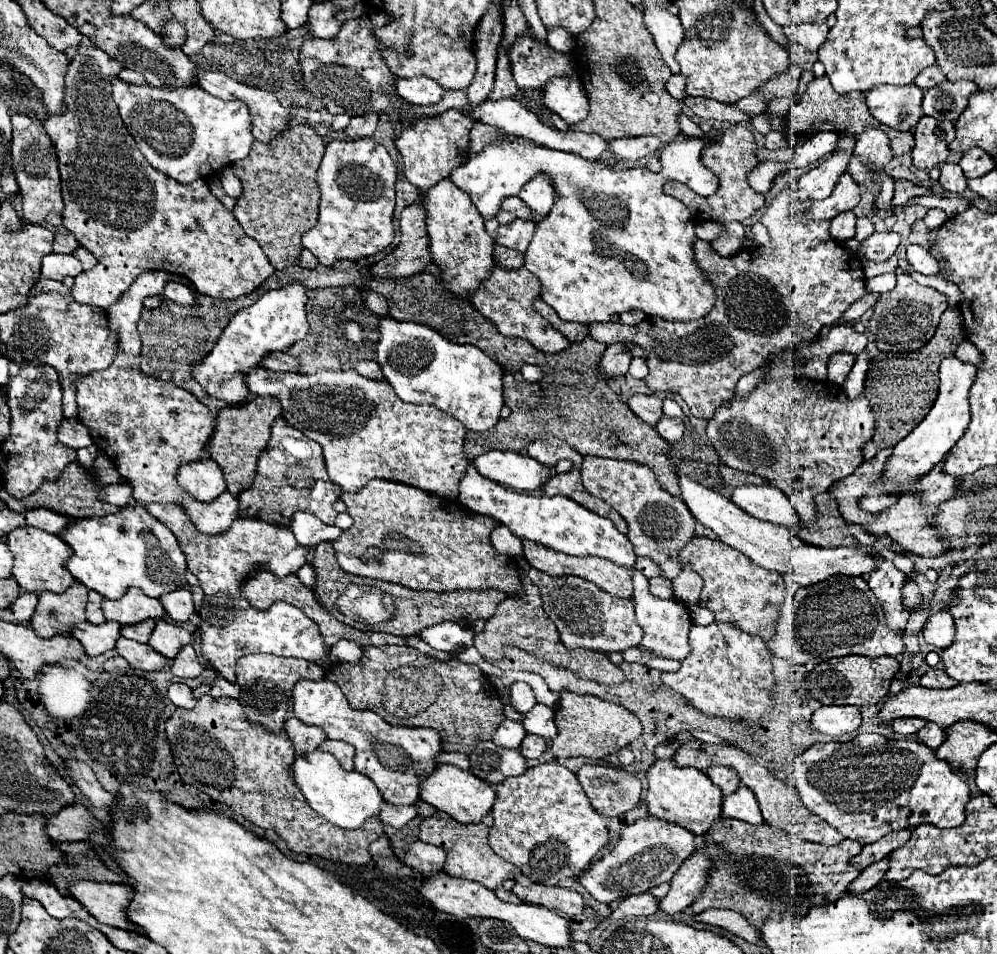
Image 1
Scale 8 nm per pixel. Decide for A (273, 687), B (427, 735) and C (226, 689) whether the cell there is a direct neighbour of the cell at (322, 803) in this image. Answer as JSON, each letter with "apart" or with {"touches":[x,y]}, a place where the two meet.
{"A":"apart","B":{"touches":[373,782]},"C":"apart"}

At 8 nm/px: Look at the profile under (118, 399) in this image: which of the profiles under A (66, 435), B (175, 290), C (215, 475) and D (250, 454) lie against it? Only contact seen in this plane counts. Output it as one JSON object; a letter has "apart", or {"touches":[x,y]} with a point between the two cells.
{"A":{"touches":[87,429]},"B":{"touches":[167,281]},"C":{"touches":[189,492]},"D":{"touches":[210,436]}}

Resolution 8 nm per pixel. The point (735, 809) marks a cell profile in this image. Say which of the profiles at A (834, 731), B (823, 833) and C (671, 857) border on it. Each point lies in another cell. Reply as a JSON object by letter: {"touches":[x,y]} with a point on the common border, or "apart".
{"A":"apart","B":{"touches":[755,800]},"C":"apart"}

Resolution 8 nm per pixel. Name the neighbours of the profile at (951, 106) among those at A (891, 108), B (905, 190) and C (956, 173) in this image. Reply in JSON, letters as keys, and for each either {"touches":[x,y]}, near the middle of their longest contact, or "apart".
{"A":{"touches":[921,103]},"B":"apart","C":"apart"}

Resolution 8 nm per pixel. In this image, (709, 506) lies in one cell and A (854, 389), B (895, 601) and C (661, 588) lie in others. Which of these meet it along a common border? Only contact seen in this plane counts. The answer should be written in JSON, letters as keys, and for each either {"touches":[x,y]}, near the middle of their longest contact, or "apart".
{"A":"apart","B":{"touches":[875,569]},"C":"apart"}

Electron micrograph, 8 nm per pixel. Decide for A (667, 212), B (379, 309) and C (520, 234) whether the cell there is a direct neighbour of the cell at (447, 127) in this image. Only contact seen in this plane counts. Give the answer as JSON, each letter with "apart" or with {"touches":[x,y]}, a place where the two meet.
{"A":{"touches":[458,166]},"B":"apart","C":"apart"}

